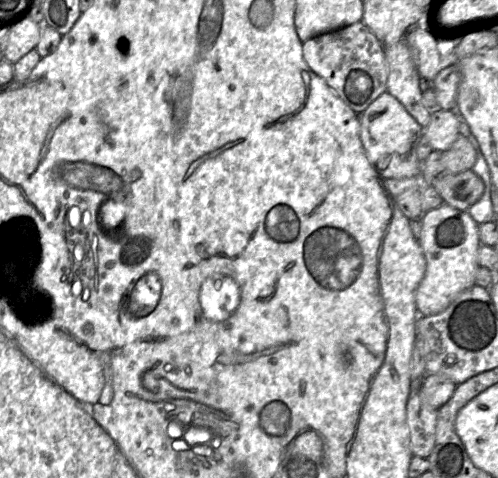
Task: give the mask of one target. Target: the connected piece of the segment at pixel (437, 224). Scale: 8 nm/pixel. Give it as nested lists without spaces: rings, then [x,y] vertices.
[[[448,204],[423,213],[421,235],[418,240],[422,247],[426,269],[415,296],[417,311],[430,316],[444,311],[463,291],[475,284],[479,267],[477,253],[480,247],[478,224],[467,211],[461,211]]]

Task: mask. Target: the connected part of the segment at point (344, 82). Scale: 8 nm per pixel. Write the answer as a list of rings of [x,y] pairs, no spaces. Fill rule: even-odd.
[[[362,21],[314,36],[303,43],[302,49],[309,67],[357,114],[387,91],[384,46]]]

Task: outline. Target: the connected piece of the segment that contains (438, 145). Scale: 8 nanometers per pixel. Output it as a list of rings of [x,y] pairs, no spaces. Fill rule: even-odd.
[[[436,109],[430,111],[430,121],[423,130],[433,150],[448,150],[460,136],[454,110]]]

